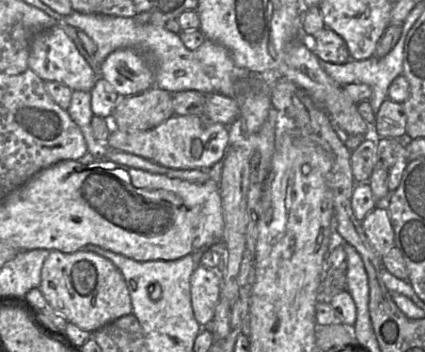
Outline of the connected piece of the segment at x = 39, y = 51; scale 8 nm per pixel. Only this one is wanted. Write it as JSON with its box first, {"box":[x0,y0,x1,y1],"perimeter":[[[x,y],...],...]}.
{"box":[28,24,97,92],"perimeter":[[[60,24],[43,30],[33,38],[29,49],[28,68],[43,81],[56,81],[65,84],[72,91],[91,92],[97,80],[92,67]]]}

